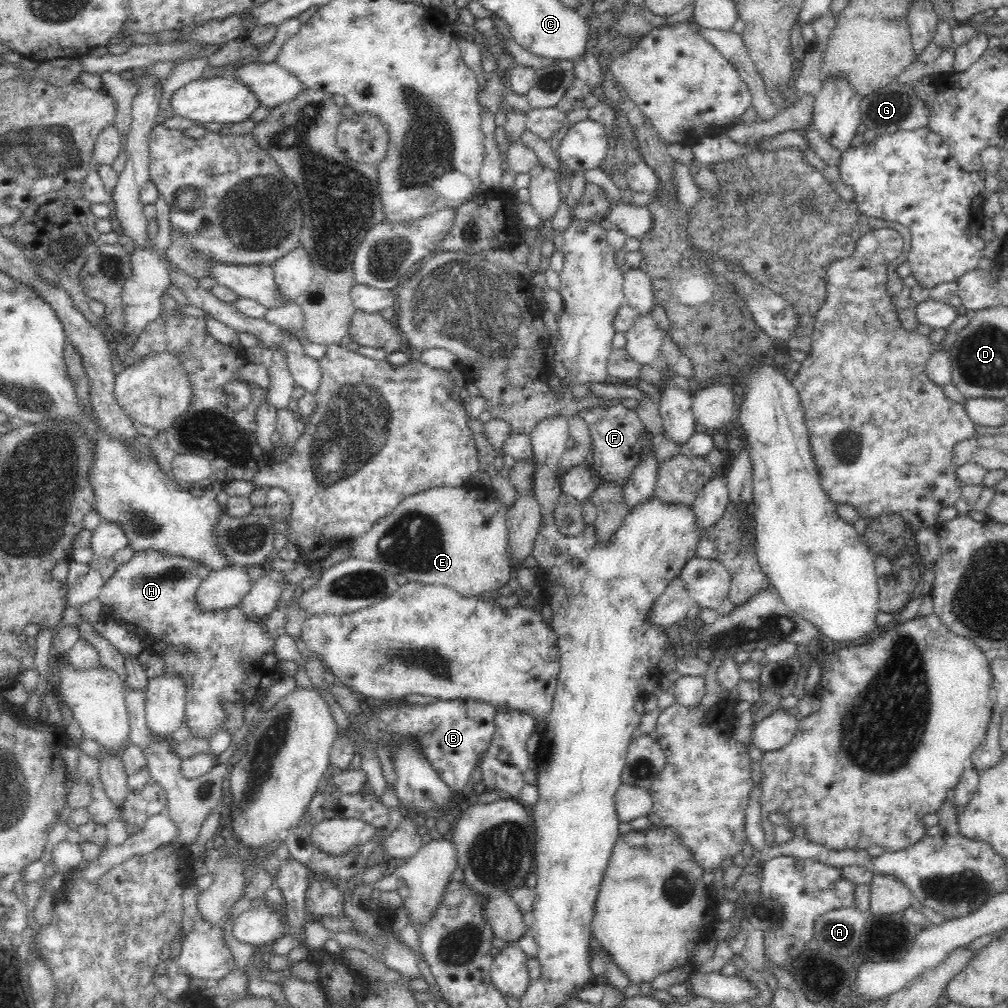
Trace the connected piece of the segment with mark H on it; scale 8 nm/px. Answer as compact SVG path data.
M152 549L136 551L128 562L118 565L106 578L96 598L104 608L102 619L104 622L112 619L124 627L127 634L136 635L140 641L148 642L147 648L152 649L159 641L165 645L161 651L155 652L163 661L162 675L180 677L184 683L183 726L189 731L190 737L206 740L224 729L227 716L222 708L224 702L233 702L243 707L248 702L261 702L270 687L285 676L279 669L280 661L274 650L275 638L269 635L265 625L268 614L262 616L260 620L255 620L248 618L239 605L222 610L198 608L198 588L211 572L211 568L203 562L187 556Z

